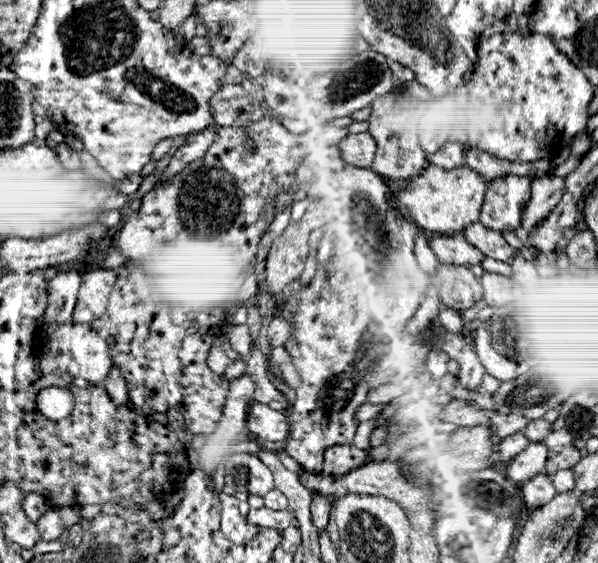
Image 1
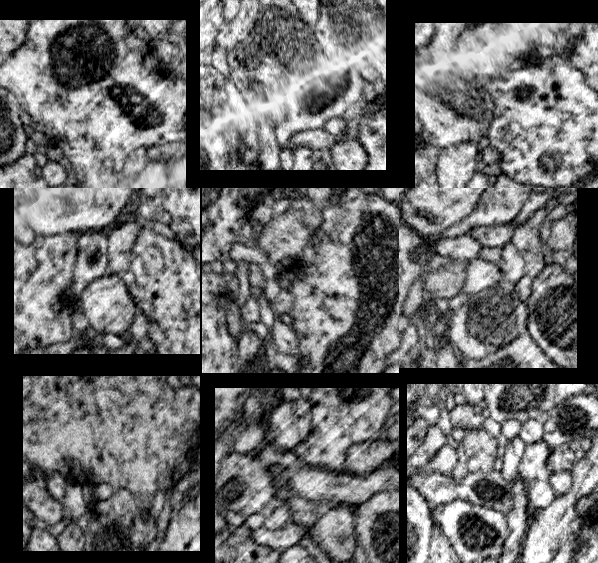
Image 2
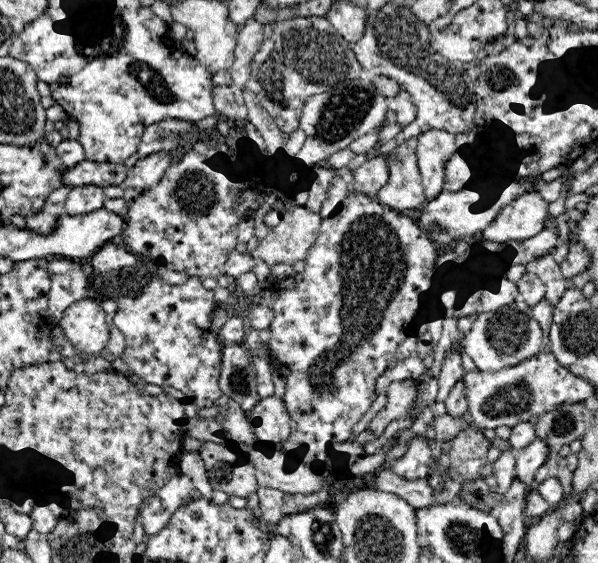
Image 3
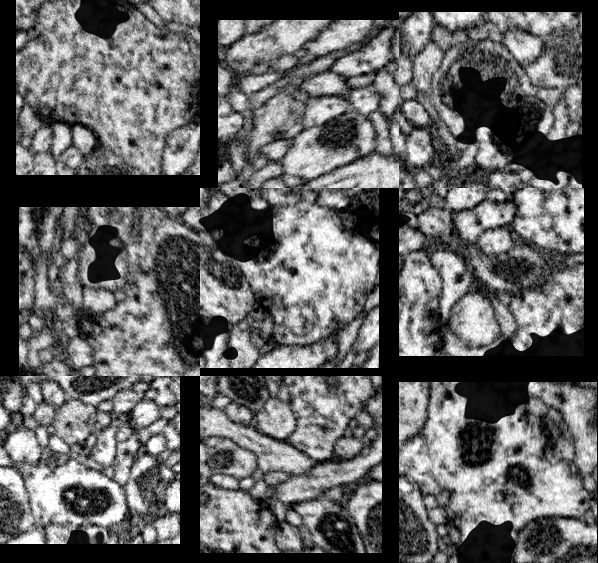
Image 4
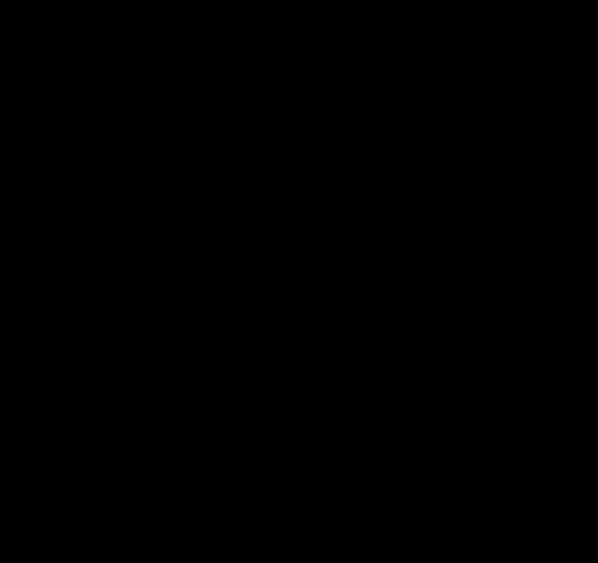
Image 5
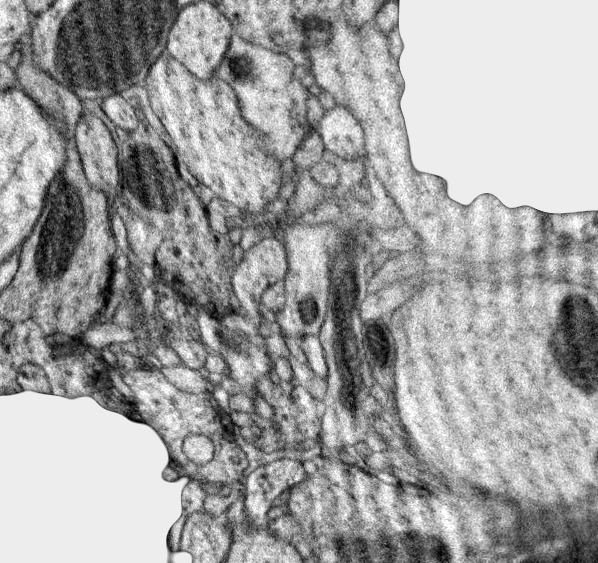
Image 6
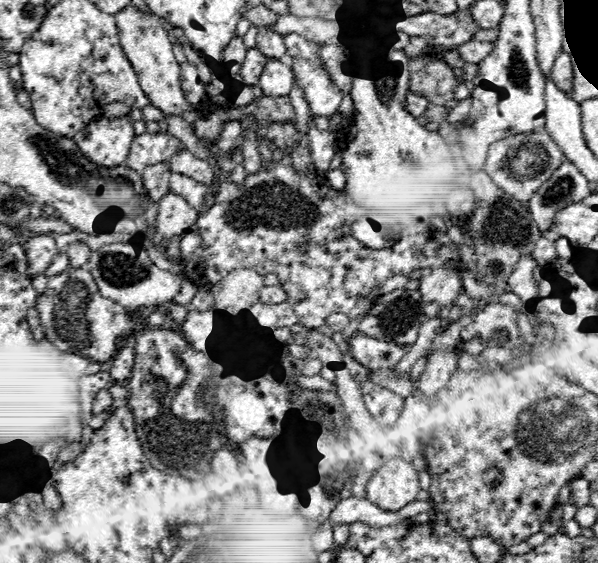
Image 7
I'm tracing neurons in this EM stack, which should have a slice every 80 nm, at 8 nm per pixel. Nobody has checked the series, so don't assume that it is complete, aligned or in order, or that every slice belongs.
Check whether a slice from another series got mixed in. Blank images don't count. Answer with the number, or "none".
6

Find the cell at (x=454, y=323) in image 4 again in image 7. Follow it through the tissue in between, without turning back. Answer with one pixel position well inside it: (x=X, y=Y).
(x=397, y=483)

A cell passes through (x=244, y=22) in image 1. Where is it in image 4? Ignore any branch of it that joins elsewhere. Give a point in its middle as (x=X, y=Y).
(x=579, y=406)

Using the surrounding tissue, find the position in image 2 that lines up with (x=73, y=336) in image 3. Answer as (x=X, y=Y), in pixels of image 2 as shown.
(x=94, y=314)

